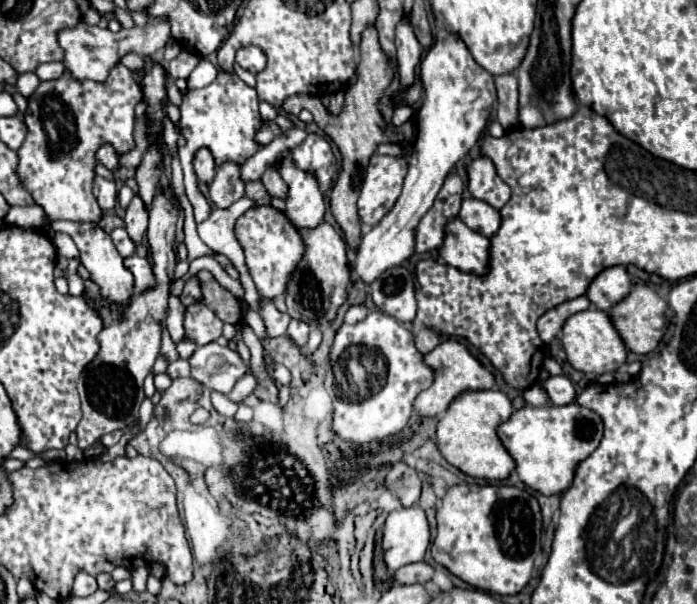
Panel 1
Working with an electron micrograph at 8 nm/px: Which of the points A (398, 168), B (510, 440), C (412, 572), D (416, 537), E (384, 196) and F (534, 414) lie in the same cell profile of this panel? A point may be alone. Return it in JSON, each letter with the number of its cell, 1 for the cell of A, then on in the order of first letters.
{"A":1,"B":2,"C":3,"D":4,"E":1,"F":2}

